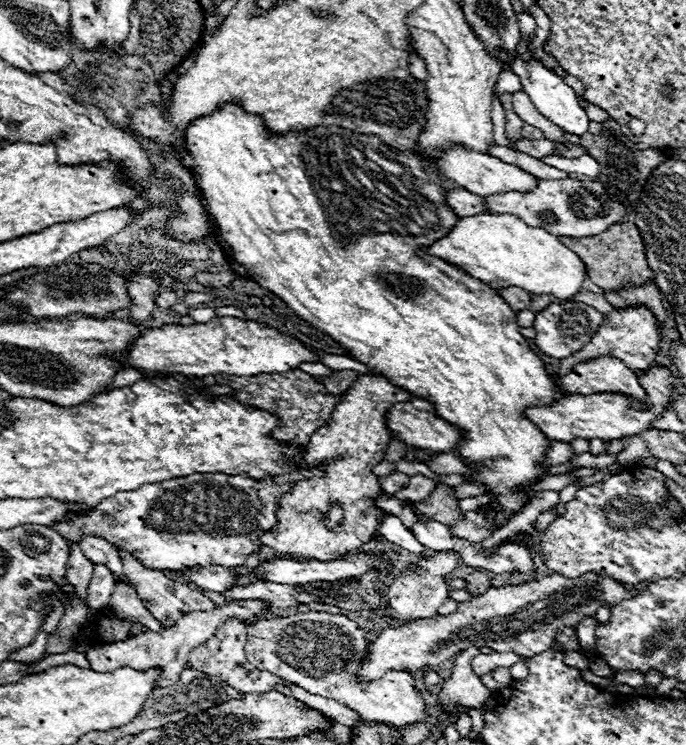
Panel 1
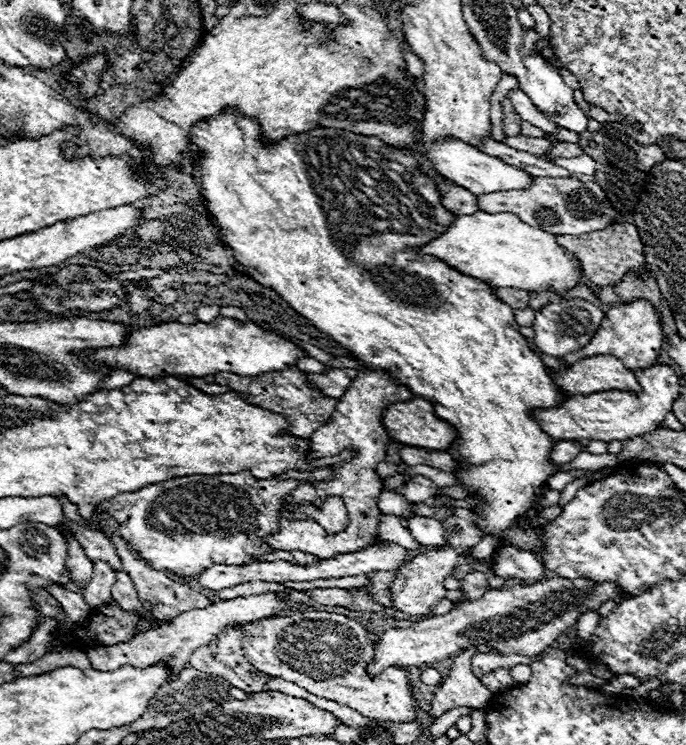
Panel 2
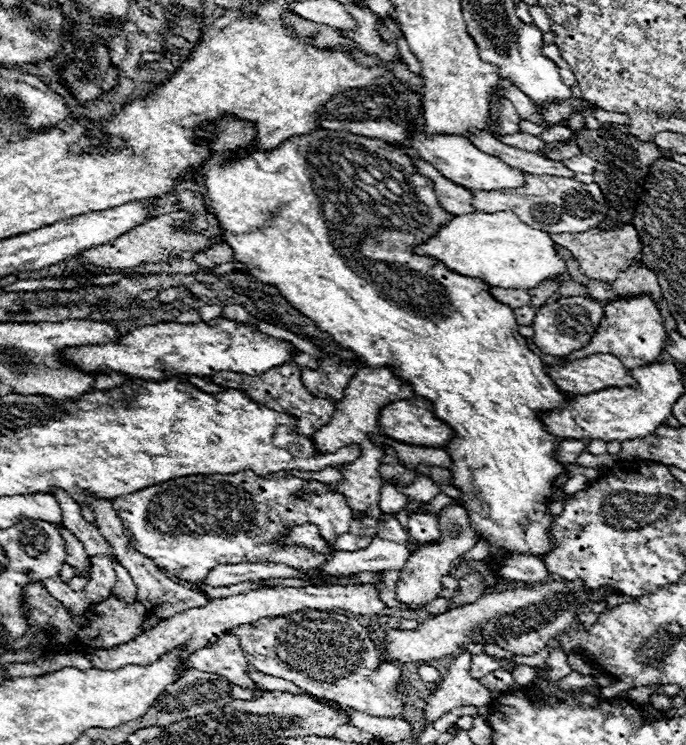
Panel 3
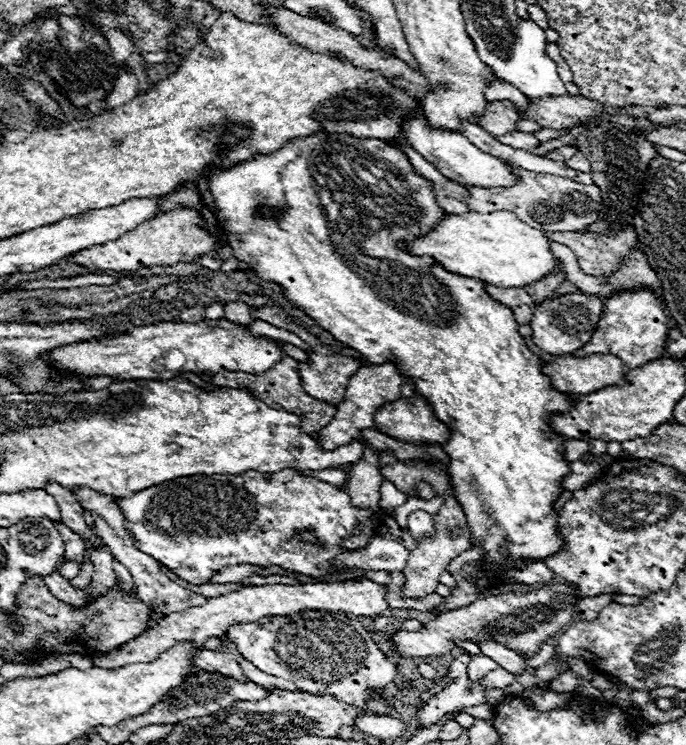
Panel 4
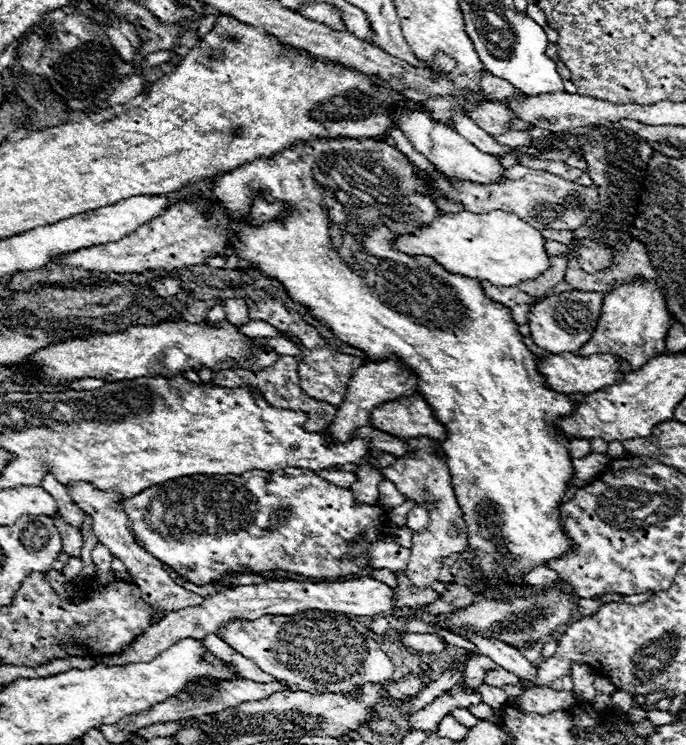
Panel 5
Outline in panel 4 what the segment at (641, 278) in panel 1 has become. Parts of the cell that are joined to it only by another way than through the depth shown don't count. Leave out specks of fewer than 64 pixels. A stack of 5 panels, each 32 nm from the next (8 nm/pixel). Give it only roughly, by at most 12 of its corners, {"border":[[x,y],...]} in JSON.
{"border":[[632,226],[614,234],[548,232],[584,274],[612,276],[638,246]]}

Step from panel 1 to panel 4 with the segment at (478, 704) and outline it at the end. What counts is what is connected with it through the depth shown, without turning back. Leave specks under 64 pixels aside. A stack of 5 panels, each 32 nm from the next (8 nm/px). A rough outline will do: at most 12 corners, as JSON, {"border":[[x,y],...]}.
{"border":[[470,654],[450,664],[448,686],[420,710],[420,726],[446,712],[486,704],[484,688],[468,678]]}

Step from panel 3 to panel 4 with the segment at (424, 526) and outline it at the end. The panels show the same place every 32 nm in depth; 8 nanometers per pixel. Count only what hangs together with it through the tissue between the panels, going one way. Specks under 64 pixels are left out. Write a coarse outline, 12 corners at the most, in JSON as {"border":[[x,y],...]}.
{"border":[[424,510],[408,516],[408,532],[414,538],[432,536],[434,520]]}

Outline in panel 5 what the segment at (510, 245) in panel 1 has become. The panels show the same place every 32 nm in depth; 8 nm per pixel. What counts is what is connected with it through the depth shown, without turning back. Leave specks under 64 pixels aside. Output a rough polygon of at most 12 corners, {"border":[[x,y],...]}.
{"border":[[512,212],[442,214],[394,248],[518,286],[550,268]]}

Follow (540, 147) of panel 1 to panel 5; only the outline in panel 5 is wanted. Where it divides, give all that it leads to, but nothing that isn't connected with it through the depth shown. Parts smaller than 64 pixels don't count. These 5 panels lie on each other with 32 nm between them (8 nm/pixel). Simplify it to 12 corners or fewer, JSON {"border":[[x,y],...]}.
{"border":[[510,130],[494,140],[502,146],[532,146],[528,132]]}

